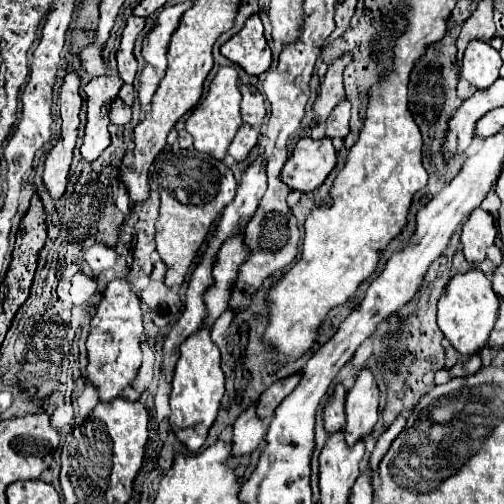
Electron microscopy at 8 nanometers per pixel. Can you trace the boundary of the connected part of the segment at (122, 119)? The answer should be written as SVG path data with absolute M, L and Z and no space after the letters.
M116 97L110 105L110 121L116 125L124 125L130 121L130 107L120 97Z

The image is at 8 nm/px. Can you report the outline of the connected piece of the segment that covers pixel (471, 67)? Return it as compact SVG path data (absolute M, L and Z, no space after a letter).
M472 39L466 47L466 53L462 57L462 77L476 85L478 89L488 89L496 79L498 71L502 67L500 53L490 47L490 43Z

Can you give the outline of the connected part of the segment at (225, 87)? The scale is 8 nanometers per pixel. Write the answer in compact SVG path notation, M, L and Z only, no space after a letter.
M220 67L220 71L216 73L216 77L210 83L210 91L206 93L204 101L200 101L190 117L186 119L186 131L192 135L194 139L194 149L200 153L206 153L214 159L224 159L228 145L232 143L238 127L242 125L242 117L238 111L240 105L240 91L238 91L238 73L234 67Z

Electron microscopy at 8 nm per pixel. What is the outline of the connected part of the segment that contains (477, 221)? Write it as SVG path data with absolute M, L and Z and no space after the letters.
M474 209L462 227L462 253L468 263L482 263L486 259L486 249L496 239L494 217L482 209Z

